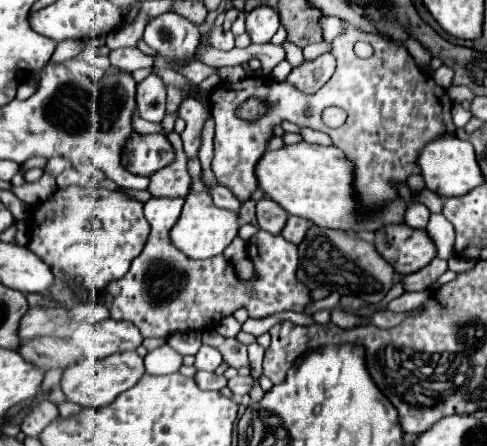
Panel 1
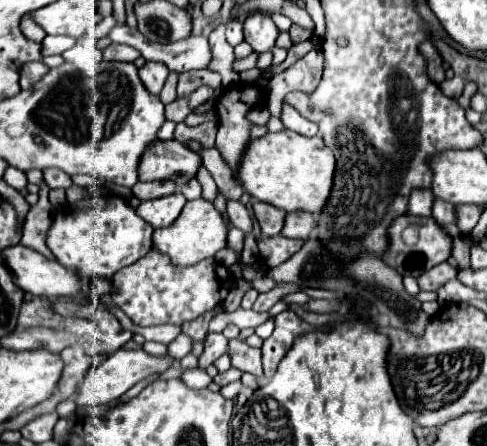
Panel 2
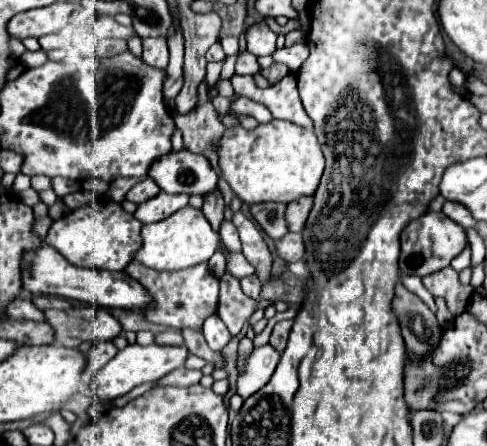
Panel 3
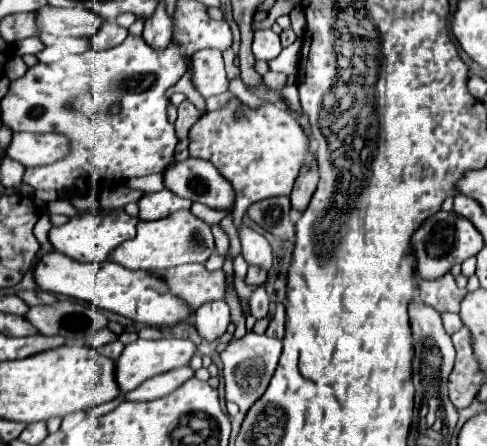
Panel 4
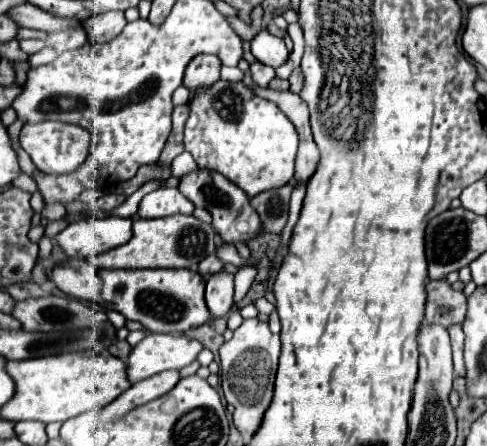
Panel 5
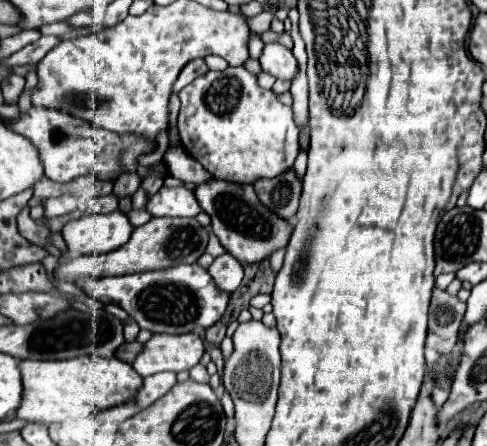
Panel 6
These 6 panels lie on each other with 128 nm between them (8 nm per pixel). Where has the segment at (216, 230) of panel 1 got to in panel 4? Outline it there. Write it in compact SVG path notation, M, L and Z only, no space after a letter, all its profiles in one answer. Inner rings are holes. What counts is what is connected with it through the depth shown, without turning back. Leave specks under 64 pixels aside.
M178 210L154 222L138 222L136 238L120 244L112 252L112 260L130 270L166 270L192 262L206 262L214 252L214 236L210 226L196 218L190 210Z

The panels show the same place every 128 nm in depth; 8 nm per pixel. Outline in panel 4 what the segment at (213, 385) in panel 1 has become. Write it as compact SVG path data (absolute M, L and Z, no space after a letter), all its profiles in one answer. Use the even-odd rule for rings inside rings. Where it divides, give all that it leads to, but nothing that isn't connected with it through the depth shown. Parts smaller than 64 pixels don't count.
M190 366L184 368L176 368L172 372L164 372L160 376L154 376L150 380L146 380L144 384L140 384L136 390L126 394L126 400L156 400L162 398L166 394L170 394L172 390L176 390L178 386L182 386L186 380L190 380L194 376L194 370Z

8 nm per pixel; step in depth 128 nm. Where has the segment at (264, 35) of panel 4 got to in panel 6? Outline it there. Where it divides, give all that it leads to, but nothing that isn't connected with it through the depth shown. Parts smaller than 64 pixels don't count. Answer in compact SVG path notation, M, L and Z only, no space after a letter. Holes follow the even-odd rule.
M280 42L264 44L264 50L262 50L262 54L260 54L258 60L260 60L262 70L268 72L268 74L272 74L274 78L292 80L296 76L296 72L298 72L296 58L292 56L292 50L288 50Z

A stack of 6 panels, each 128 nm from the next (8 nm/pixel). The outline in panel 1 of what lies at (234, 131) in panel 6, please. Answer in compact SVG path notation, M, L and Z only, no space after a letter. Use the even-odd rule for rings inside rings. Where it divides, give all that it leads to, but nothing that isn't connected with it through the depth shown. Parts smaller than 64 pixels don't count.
M300 142L284 146L280 150L268 150L258 166L256 176L260 190L278 202L288 214L306 218L322 228L350 230L350 232L376 232L388 224L402 224L406 202L394 200L382 208L382 212L364 218L358 214L358 198L354 190L354 164L336 146L314 146Z

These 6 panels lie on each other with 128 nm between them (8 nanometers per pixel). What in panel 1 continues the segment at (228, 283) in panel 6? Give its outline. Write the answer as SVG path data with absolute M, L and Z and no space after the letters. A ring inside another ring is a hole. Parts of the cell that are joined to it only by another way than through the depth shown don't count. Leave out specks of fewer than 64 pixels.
M202 346L196 354L196 368L198 370L206 370L206 372L214 372L218 366L222 364L222 354L212 348L212 346Z

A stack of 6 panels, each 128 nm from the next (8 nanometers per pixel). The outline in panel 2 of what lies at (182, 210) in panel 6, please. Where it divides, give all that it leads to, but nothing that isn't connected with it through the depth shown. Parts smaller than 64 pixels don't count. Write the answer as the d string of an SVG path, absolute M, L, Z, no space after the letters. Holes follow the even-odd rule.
M176 192L176 194L170 194L170 196L140 202L136 212L138 212L140 218L150 222L154 228L164 228L164 226L170 226L178 218L184 204L186 204L184 194Z

